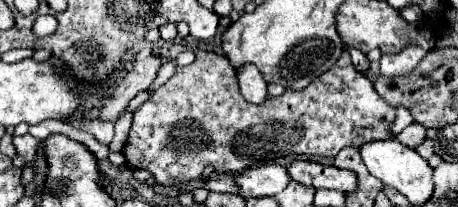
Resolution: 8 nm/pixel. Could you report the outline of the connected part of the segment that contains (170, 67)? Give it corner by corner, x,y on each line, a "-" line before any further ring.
170,58
168,62
164,62
164,64
162,64
162,68
160,68
160,72
158,72
158,80
154,80
154,84
148,88
148,92
154,92
156,88
160,88
160,86
162,86
162,84
164,84
164,82
166,82
166,80
176,72
176,70
178,70
176,60
172,60
172,58

